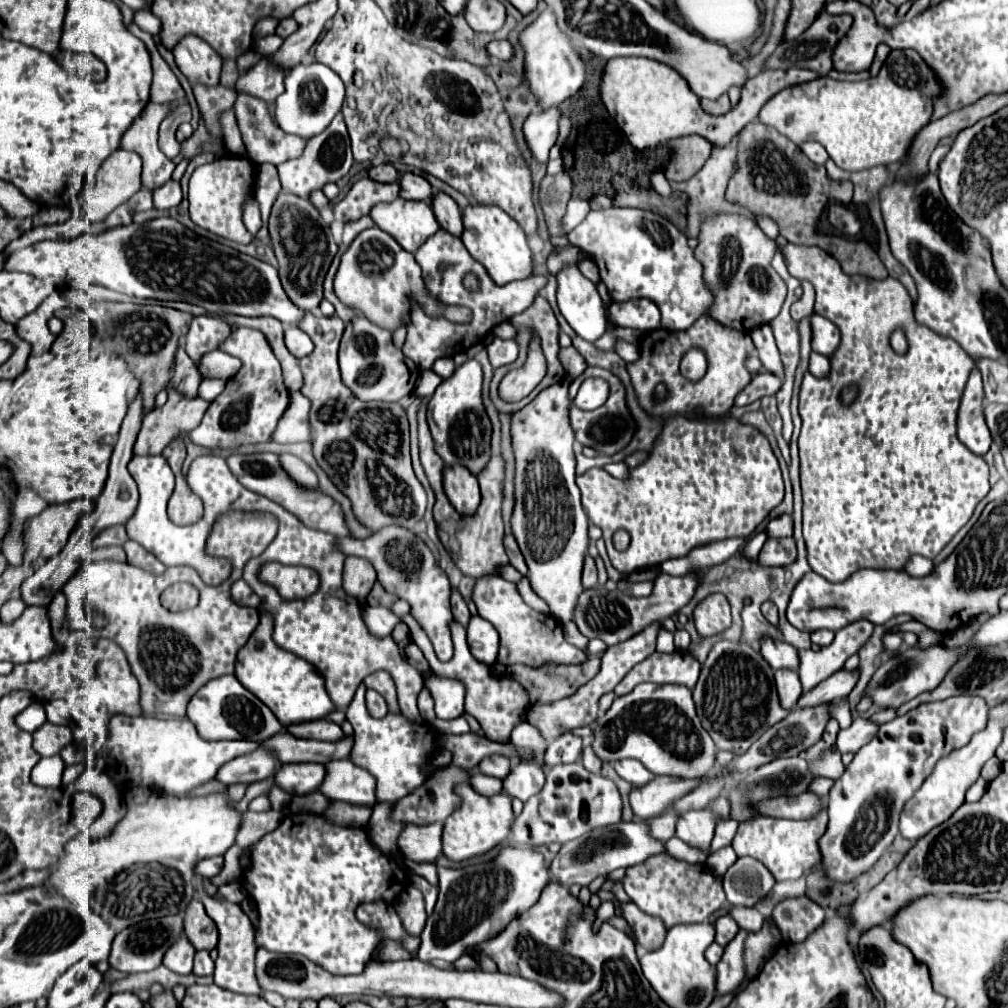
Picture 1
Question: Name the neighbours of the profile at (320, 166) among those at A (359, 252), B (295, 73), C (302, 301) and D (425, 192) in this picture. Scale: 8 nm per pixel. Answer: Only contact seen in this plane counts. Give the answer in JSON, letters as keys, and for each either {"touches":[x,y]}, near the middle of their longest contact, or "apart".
{"A":"apart","B":{"touches":[326,127]},"C":{"touches":[295,194]},"D":"apart"}

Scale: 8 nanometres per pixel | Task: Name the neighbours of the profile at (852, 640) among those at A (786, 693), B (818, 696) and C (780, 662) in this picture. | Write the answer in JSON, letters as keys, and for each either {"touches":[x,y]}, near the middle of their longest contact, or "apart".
{"A":{"touches":[800,681]},"B":{"touches":[823,680]},"C":{"touches":[798,660]}}

